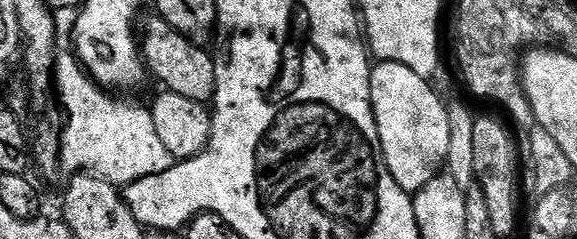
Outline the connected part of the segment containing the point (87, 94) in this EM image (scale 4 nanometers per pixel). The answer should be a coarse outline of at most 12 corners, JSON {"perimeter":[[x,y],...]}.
{"perimeter":[[58,52],[60,168],[124,187],[175,164],[148,108]]}

